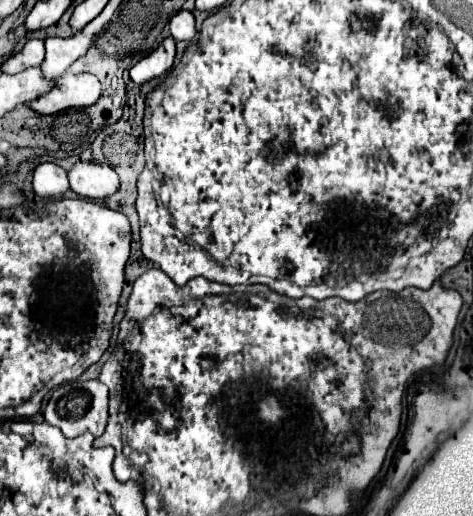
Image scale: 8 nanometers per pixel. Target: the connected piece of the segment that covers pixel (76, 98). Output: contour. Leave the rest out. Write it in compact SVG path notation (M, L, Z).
M71 74L59 76L53 82L53 88L45 92L45 96L39 96L31 106L37 114L55 114L67 108L81 108L91 106L101 96L101 84L93 74Z

